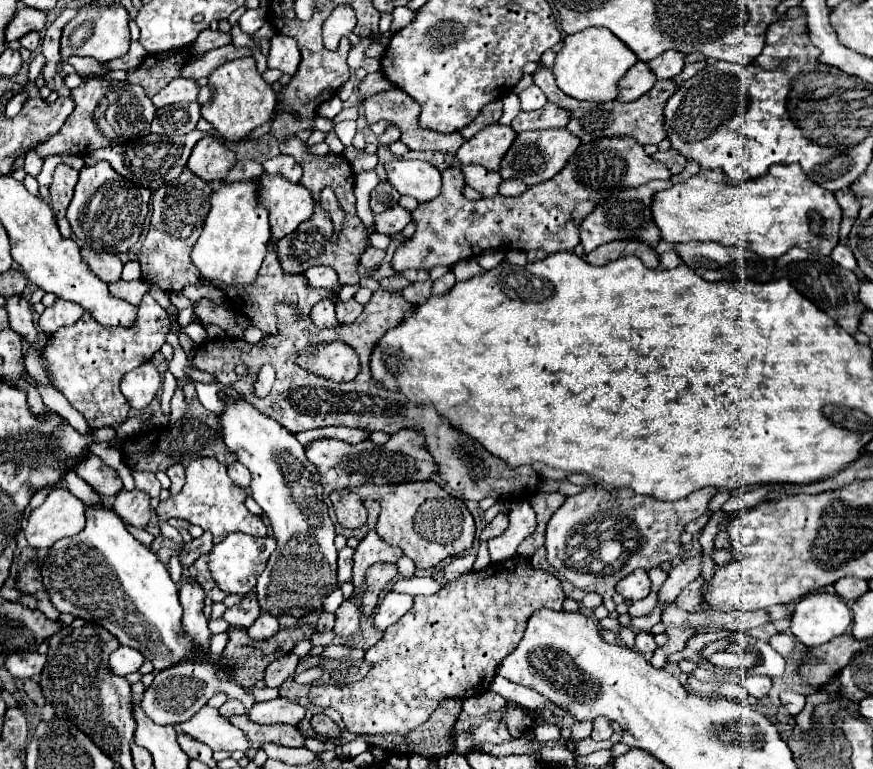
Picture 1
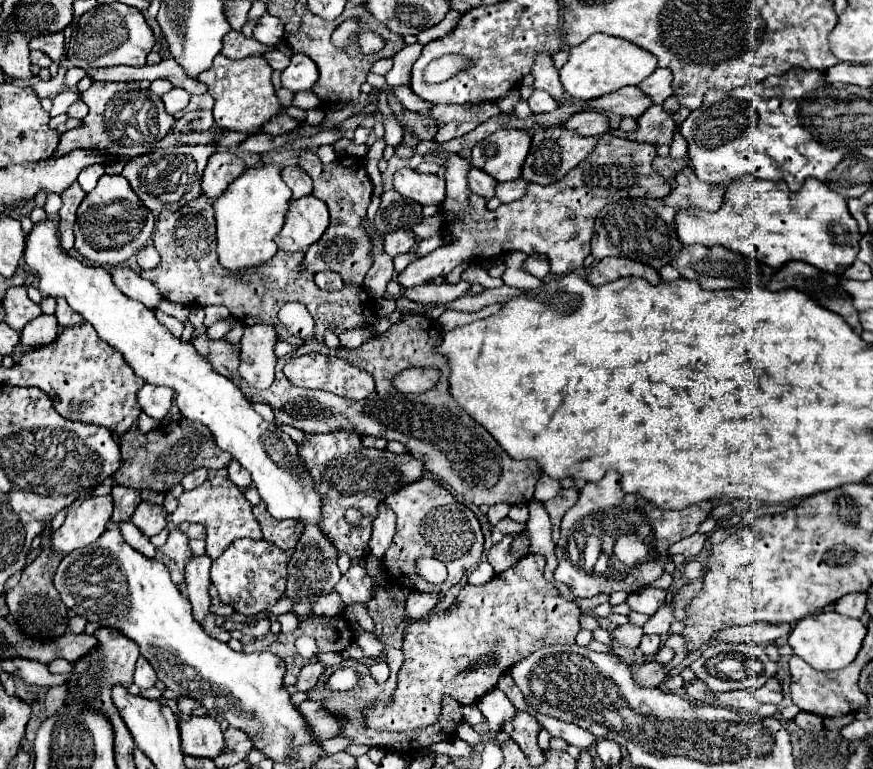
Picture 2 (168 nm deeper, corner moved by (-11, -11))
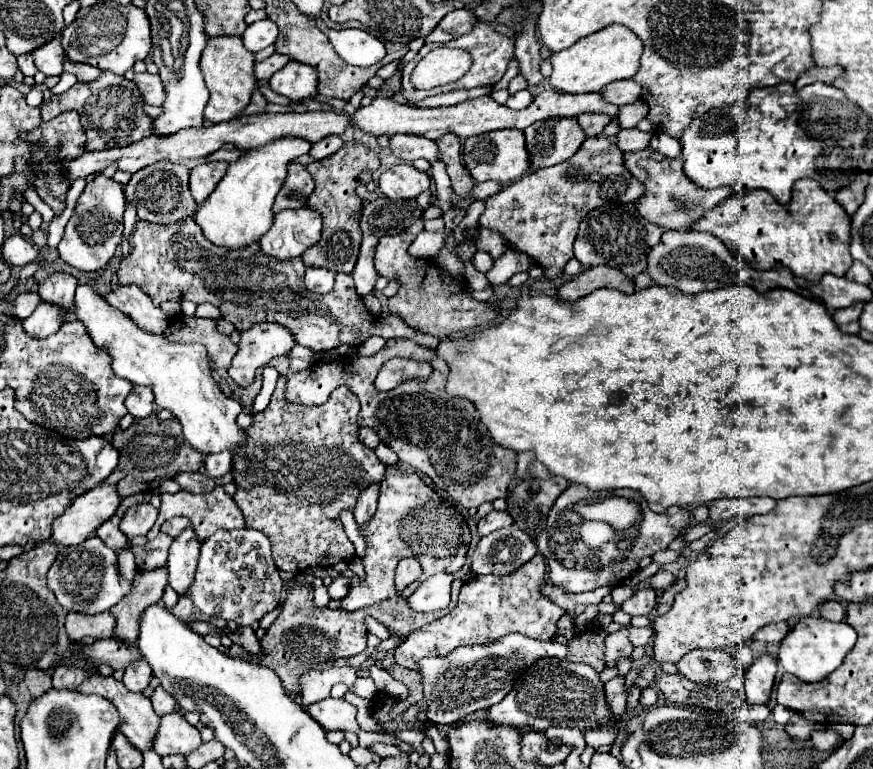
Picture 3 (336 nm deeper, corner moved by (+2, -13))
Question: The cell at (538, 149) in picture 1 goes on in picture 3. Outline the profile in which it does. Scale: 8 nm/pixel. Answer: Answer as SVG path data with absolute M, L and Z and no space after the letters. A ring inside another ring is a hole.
M550 118L534 122L524 130L524 136L530 172L556 166L572 158L586 140L586 134L580 130L576 118Z

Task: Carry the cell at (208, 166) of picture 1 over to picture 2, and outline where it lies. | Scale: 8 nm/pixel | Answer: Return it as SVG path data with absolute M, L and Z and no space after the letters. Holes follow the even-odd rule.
M215 152L203 172L201 188L209 200L219 198L225 188L243 174L245 162L233 152Z

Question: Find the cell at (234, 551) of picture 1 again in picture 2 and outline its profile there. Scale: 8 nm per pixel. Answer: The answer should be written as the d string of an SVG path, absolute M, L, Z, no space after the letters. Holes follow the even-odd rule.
M241 538L229 544L211 566L211 582L217 588L219 600L235 612L253 616L281 600L287 584L287 554L269 540Z

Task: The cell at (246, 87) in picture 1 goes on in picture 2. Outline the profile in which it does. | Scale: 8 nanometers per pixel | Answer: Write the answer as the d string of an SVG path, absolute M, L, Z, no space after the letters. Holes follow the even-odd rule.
M217 54L213 66L201 74L201 82L207 84L209 94L215 98L213 116L215 124L221 128L231 128L235 132L255 134L261 130L271 116L281 112L281 104L275 96L275 88L271 84L271 66L261 56L249 56L241 60L229 60L223 54Z

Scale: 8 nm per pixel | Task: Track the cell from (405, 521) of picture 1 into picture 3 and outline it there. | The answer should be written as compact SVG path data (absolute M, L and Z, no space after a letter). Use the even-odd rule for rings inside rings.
M388 466L386 476L382 480L382 492L378 498L378 510L368 526L360 532L366 540L366 556L362 560L366 578L360 586L352 588L350 594L342 600L340 608L346 612L356 612L374 602L412 594L426 578L448 572L458 572L466 562L466 552L470 544L470 528L466 526L464 516L446 500L442 500L424 480L414 472L402 472L396 466ZM414 556L422 564L422 576L398 592L394 588L394 570L400 558Z

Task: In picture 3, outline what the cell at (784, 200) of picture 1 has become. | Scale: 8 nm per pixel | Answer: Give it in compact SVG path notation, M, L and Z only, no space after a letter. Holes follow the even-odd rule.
M808 178L794 184L794 194L788 204L776 202L776 198L762 188L732 194L686 230L718 236L730 252L756 264L760 270L788 266L796 276L810 282L818 282L826 272L844 276L844 272L852 266L848 250L850 216L818 182Z

